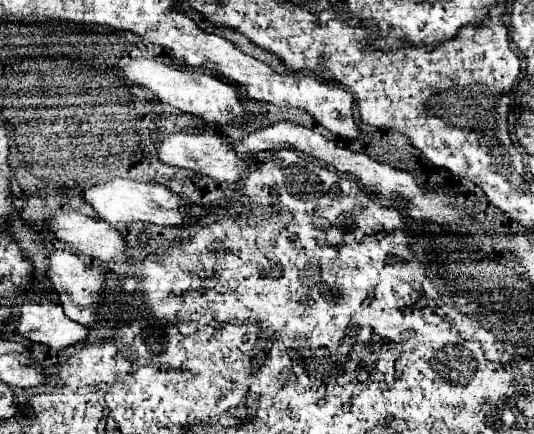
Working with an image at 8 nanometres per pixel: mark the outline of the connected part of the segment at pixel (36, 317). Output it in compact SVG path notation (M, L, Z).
M24 303L20 307L18 333L30 341L48 345L54 351L86 339L88 329L70 321L58 303Z

